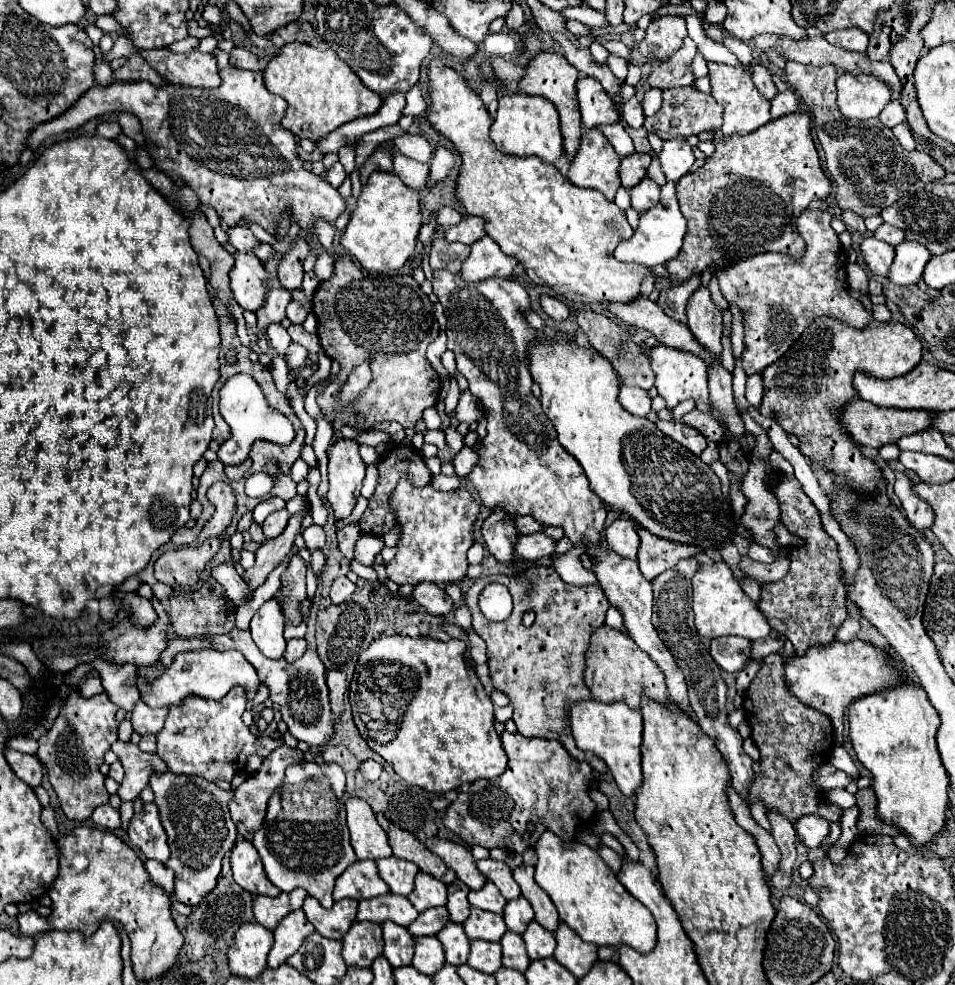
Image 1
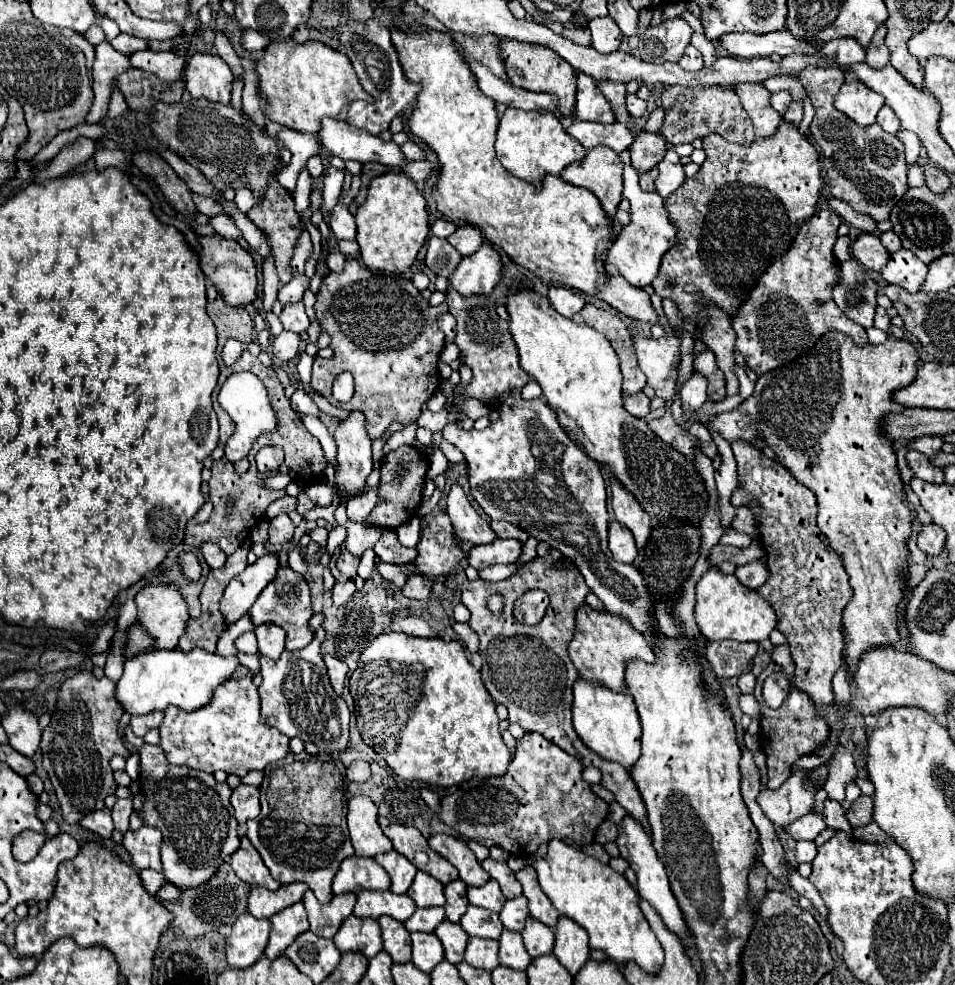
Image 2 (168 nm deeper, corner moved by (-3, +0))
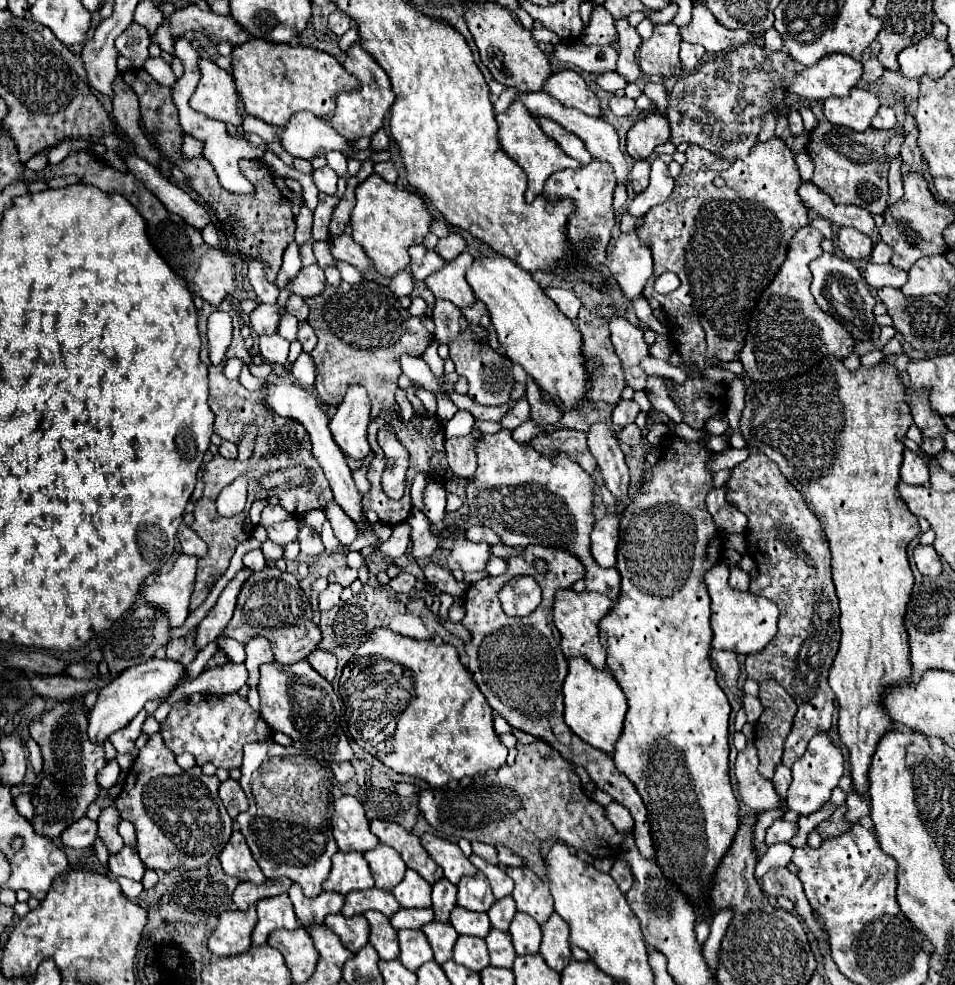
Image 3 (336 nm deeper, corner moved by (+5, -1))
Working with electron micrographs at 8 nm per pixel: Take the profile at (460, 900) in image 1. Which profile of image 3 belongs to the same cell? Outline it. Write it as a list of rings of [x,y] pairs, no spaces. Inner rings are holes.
[[[438,879],[432,885],[432,909],[436,921],[448,921],[452,907],[456,907],[456,885],[448,879]]]

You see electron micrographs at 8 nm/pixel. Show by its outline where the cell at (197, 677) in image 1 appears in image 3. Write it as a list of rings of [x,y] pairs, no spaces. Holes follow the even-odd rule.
[[[148,659],[140,665],[130,667],[128,671],[122,671],[112,683],[108,683],[106,687],[100,689],[96,705],[88,713],[88,737],[92,739],[92,743],[102,745],[114,731],[128,725],[132,721],[132,717],[144,709],[146,701],[156,699],[156,697],[168,699],[170,693],[180,683],[184,683],[184,675],[186,675],[184,667],[170,659]]]

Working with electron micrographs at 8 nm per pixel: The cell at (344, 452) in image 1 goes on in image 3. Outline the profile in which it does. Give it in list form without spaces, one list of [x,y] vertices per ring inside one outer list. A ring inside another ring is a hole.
[[[352,385],[330,421],[334,441],[346,457],[364,459],[370,453],[368,445],[370,399],[364,387]]]

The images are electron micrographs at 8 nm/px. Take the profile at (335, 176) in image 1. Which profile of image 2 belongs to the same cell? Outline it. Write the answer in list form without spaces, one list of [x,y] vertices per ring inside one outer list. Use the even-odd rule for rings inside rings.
[[[334,166],[326,168],[324,172],[324,204],[322,204],[322,214],[328,216],[332,212],[332,208],[338,202],[338,196],[342,192],[342,182],[344,182],[346,172],[338,170]]]

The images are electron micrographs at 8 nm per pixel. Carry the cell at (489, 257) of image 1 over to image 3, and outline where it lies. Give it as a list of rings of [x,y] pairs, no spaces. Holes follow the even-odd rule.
[[[468,251],[460,253],[456,259],[448,261],[440,273],[430,275],[424,283],[434,293],[436,299],[452,301],[458,309],[464,309],[476,301],[470,285],[464,279],[466,269],[472,265],[472,255]]]

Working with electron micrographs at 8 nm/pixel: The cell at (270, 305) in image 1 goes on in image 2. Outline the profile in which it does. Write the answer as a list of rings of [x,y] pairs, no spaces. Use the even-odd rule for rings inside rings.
[[[294,274],[292,280],[288,284],[284,284],[278,292],[278,300],[282,306],[286,304],[294,304],[294,302],[300,302],[302,300],[302,294],[304,290],[308,288],[310,280],[304,276],[304,274]]]

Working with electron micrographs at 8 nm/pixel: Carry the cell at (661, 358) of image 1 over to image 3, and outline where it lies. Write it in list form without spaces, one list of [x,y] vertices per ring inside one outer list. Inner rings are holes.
[[[610,317],[608,323],[610,323],[610,339],[612,339],[616,355],[620,357],[626,383],[634,391],[644,389],[646,373],[640,369],[640,361],[648,353],[648,345],[644,341],[644,331],[636,325],[632,325],[624,317]]]

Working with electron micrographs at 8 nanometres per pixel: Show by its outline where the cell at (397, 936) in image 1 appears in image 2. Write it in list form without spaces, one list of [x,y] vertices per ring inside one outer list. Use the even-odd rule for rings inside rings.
[[[380,916],[378,922],[382,926],[384,950],[392,956],[392,960],[396,964],[410,962],[412,944],[410,944],[410,932],[404,928],[404,924],[394,920],[394,918],[390,918],[390,916]]]

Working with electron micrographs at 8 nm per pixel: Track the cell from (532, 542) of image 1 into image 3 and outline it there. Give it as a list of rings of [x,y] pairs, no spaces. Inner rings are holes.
[[[468,539],[456,541],[450,549],[450,555],[446,559],[448,569],[460,569],[460,571],[482,571],[486,561],[490,557],[490,545],[488,543],[472,543]]]

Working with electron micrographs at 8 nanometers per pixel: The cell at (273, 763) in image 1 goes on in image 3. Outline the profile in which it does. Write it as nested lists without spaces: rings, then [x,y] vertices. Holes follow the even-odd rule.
[[[234,779],[222,781],[218,793],[220,793],[220,799],[224,801],[224,805],[226,805],[226,809],[228,809],[228,813],[230,813],[232,819],[234,819],[238,813],[242,813],[242,811],[248,809],[246,793],[242,791],[242,787],[240,787],[238,781],[234,781]]]

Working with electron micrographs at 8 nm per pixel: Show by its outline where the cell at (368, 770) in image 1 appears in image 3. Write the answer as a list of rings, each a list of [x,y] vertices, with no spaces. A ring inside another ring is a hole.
[[[330,763],[330,769],[334,771],[336,783],[346,783],[354,775],[354,767],[350,763]]]

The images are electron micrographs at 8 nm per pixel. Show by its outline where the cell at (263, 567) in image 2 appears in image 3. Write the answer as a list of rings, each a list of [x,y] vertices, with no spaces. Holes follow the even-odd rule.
[[[240,569],[234,579],[226,585],[226,589],[222,591],[222,595],[218,597],[216,605],[208,611],[208,615],[200,621],[198,629],[196,629],[196,649],[204,649],[208,643],[216,641],[218,635],[224,631],[224,627],[228,625],[228,621],[232,619],[234,607],[236,607],[236,597],[240,593],[240,587],[244,585],[244,581],[250,577],[250,569]]]

